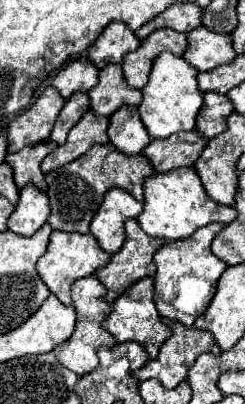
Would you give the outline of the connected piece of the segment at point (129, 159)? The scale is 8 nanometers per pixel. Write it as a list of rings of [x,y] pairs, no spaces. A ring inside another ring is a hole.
[[[95,144],[71,164],[65,164],[63,168],[45,174],[47,198],[51,206],[51,216],[47,218],[47,224],[53,230],[87,234],[93,214],[97,212],[107,190],[123,188],[131,196],[135,196],[139,202],[143,202],[143,180],[151,174],[155,174],[155,170],[151,168],[145,156],[141,154],[127,156],[127,154],[117,152],[111,144]]]

